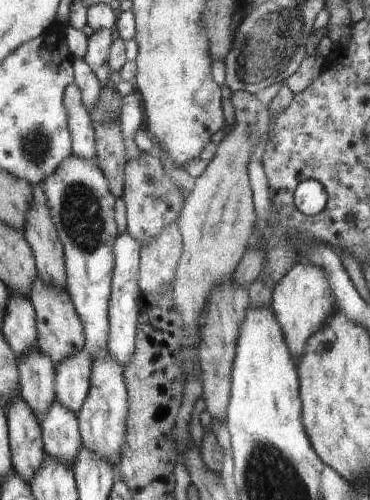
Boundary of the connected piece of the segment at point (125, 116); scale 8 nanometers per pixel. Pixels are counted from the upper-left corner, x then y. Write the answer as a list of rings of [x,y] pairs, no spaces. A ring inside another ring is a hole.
[[[130,92],[122,98],[119,122],[122,138],[124,138],[124,154],[127,162],[132,162],[134,158],[138,160],[138,156],[142,154],[134,142],[134,134],[140,130],[143,114],[143,105],[137,93]]]

